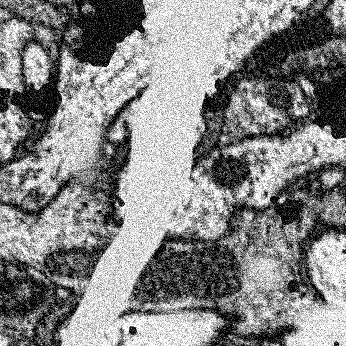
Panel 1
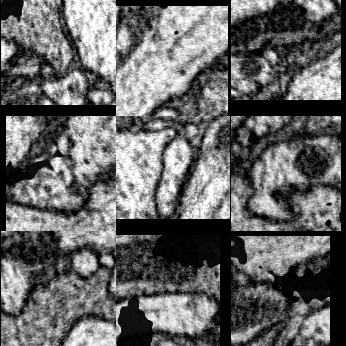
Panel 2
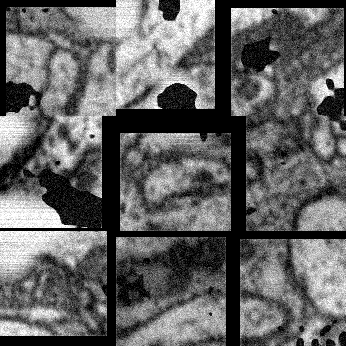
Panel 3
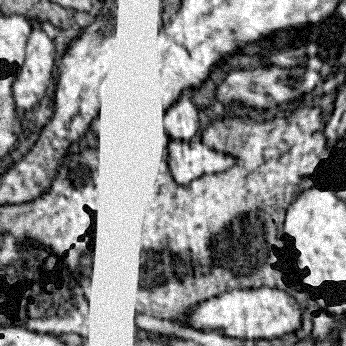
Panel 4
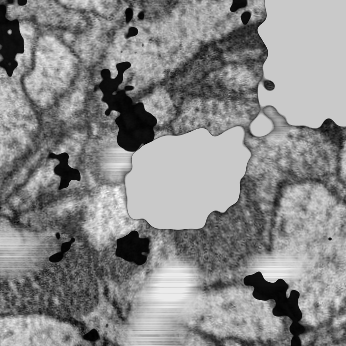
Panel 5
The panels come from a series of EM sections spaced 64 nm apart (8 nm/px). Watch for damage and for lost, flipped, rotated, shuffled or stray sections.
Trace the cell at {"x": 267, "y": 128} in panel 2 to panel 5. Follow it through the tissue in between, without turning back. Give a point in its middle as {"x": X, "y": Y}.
{"x": 155, "y": 107}

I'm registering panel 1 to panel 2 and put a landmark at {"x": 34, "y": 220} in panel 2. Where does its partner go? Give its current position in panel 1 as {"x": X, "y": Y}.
{"x": 2, "y": 211}

